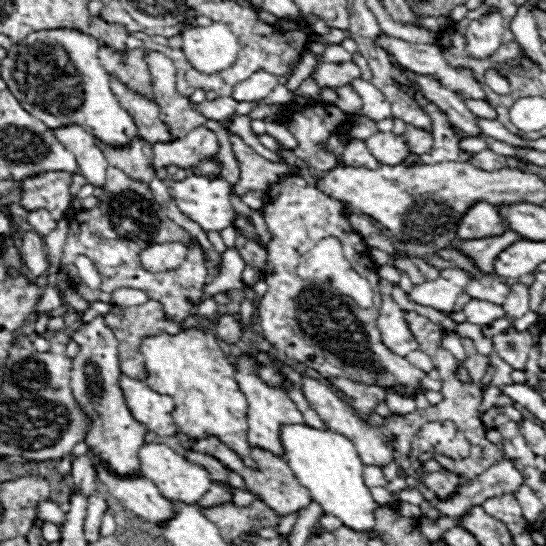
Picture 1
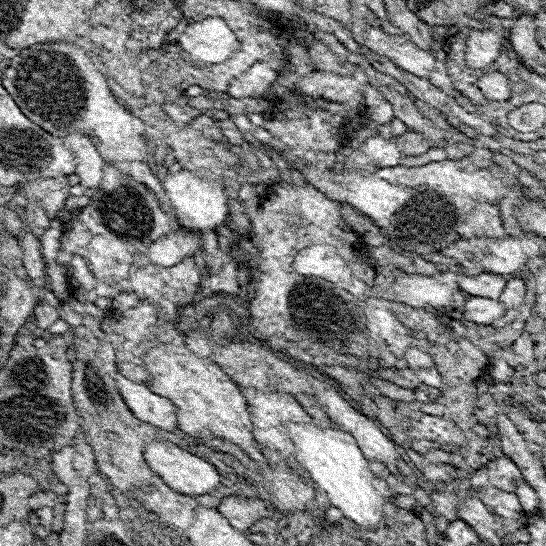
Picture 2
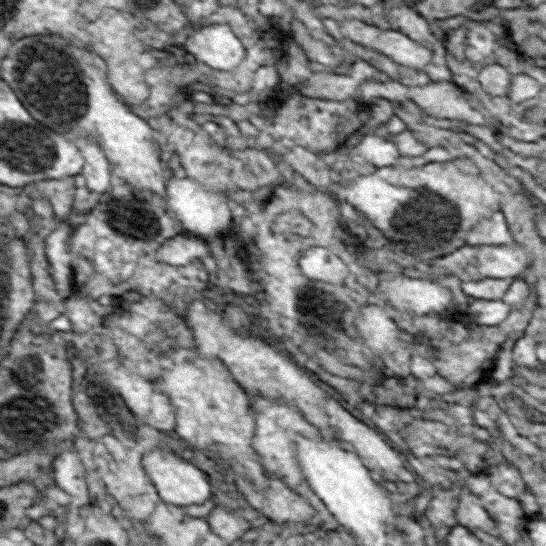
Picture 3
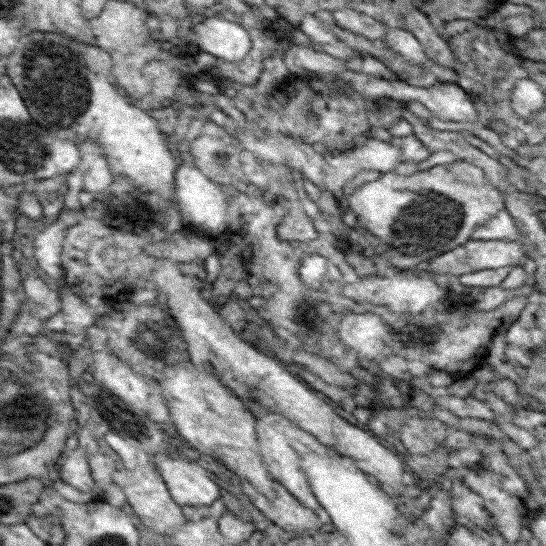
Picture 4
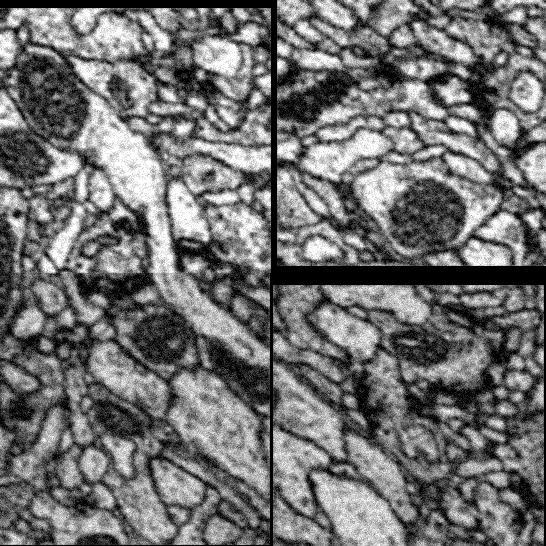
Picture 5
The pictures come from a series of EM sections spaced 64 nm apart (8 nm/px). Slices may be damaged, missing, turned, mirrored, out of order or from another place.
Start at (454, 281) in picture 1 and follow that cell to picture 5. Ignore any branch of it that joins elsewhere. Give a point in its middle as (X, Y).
(399, 298)

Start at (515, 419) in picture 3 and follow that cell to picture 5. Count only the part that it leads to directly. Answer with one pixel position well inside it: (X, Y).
(503, 408)

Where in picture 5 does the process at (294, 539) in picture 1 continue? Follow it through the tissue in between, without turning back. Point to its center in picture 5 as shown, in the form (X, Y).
(289, 459)

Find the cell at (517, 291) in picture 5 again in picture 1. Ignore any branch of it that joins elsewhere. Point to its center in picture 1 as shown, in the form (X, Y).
(517, 305)

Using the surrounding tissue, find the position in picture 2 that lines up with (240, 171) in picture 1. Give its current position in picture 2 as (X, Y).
(237, 165)

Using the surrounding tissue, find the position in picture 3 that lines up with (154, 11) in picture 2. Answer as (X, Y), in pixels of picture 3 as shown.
(158, 12)

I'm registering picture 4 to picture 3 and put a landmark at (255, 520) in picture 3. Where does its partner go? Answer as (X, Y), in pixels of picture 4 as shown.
(260, 522)

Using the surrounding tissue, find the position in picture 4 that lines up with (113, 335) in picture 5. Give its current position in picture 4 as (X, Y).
(109, 337)

